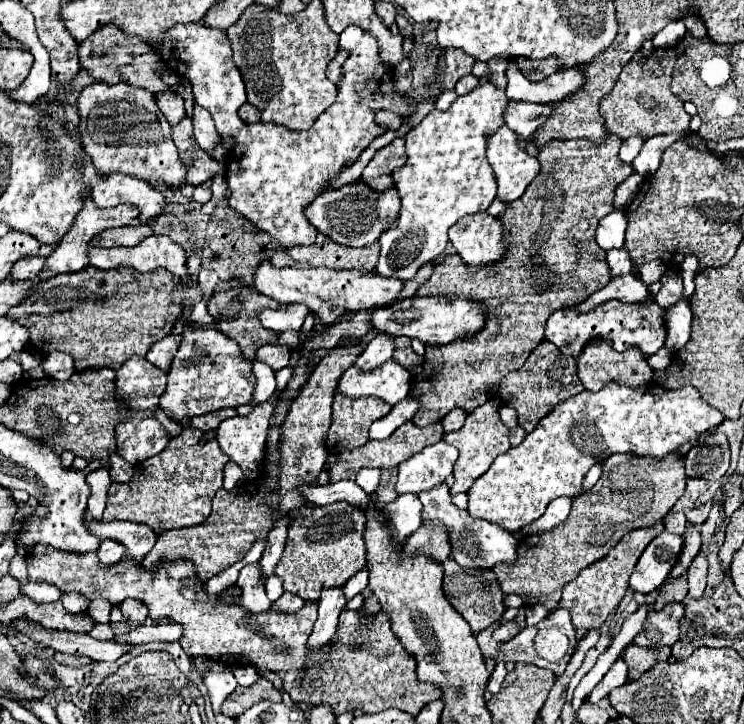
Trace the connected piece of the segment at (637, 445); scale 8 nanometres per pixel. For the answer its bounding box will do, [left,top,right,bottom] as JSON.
[468,382,724,532]

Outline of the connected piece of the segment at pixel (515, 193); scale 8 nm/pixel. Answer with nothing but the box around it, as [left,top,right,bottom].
[486,124,540,202]

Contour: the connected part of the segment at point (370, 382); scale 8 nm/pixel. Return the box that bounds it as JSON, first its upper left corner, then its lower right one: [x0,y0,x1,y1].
[338,360,411,404]

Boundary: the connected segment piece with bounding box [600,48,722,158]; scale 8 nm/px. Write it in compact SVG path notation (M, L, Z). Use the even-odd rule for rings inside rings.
M656 48L648 56L648 62L644 62L644 64L640 62L640 52L636 56L632 56L632 60L624 66L614 90L608 92L600 102L600 114L606 122L606 130L610 134L616 134L620 140L628 140L630 136L650 138L656 134L680 132L682 140L686 144L690 144L692 148L710 152L710 154L716 154L718 158L722 158L722 154L710 150L696 132L690 132L690 114L684 110L684 102L670 90L674 62L676 62L674 48L670 48L670 50Z

